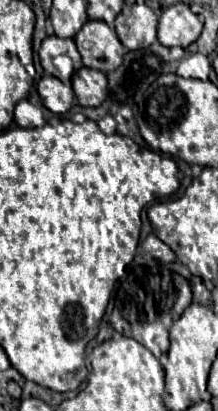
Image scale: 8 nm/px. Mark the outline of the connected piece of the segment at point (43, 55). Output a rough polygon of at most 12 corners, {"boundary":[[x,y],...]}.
{"boundary":[[50,35],[38,55],[45,73],[58,75],[52,59],[70,55],[76,71],[82,67],[74,39]]}

